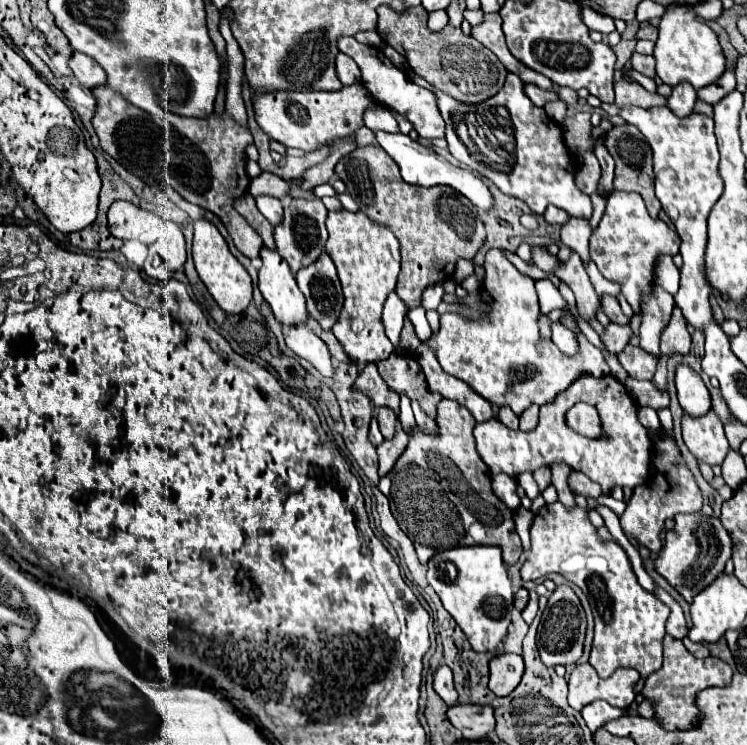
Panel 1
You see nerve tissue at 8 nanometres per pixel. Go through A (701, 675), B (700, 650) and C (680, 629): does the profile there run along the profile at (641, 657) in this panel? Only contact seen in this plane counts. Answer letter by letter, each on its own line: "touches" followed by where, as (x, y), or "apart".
A: touches (662, 658)
B: apart
C: touches (666, 606)

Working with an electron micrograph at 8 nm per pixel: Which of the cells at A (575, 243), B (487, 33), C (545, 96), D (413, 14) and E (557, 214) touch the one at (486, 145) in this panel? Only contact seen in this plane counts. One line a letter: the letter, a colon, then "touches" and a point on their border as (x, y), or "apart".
A: touches (580, 217)
B: touches (516, 76)
C: touches (530, 98)
D: touches (471, 103)
E: touches (557, 206)

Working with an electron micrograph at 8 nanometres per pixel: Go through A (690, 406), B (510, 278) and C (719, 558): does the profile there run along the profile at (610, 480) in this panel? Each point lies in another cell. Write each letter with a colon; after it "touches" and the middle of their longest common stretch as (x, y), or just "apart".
A: apart
B: touches (572, 382)
C: apart

